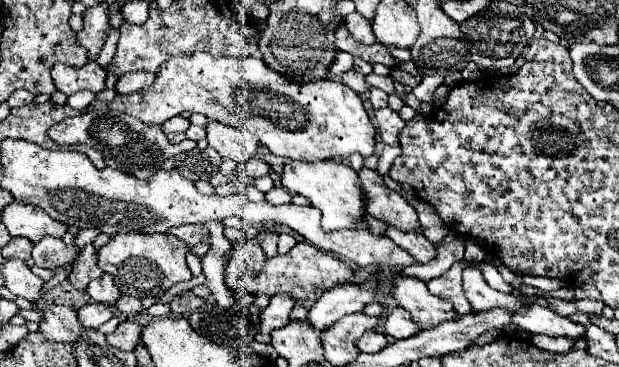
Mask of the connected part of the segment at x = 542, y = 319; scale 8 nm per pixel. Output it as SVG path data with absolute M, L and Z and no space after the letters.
M537 303L527 307L527 311L519 311L519 315L515 315L515 325L525 329L527 333L543 333L543 335L551 335L551 337L563 335L573 341L577 341L579 337L585 335L583 327L579 323L573 323L571 319L561 317L551 309L543 309Z

